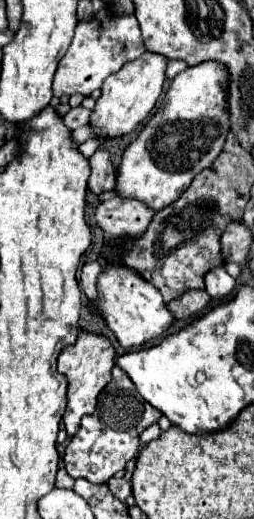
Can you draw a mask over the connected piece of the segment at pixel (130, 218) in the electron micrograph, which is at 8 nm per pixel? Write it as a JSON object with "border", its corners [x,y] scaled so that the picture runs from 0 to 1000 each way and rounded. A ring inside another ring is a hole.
{"border":[[[445,380],[406,387],[382,399],[374,422],[382,434],[429,453],[437,461],[476,461],[500,464],[563,453],[579,445],[610,407],[587,403],[563,387],[539,383],[500,383],[500,380]]]}

